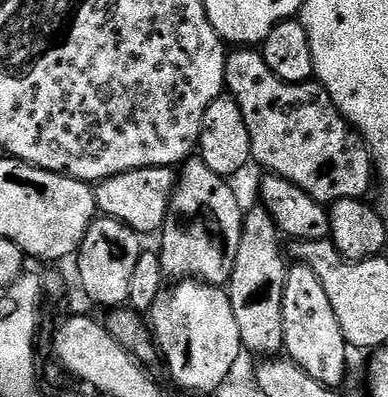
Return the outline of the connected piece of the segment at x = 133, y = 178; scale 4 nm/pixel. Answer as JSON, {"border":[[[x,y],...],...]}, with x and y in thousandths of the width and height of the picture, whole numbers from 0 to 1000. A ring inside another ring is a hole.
{"border":[[[415,416],[330,431],[250,458],[242,499],[253,514],[253,537],[268,547],[296,547],[309,562],[369,592],[405,589],[438,529],[438,496],[456,466],[456,448],[456,433],[441,418]]]}

